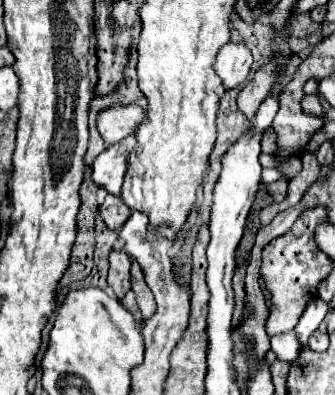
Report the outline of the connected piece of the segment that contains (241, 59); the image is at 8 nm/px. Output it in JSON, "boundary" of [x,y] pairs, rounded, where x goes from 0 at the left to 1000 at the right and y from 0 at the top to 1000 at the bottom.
{"boundary":[[[699,106],[675,111],[651,132],[639,157],[639,177],[663,197],[669,228],[710,223],[740,197],[746,167],[752,167],[746,127],[728,111],[699,111]]]}

